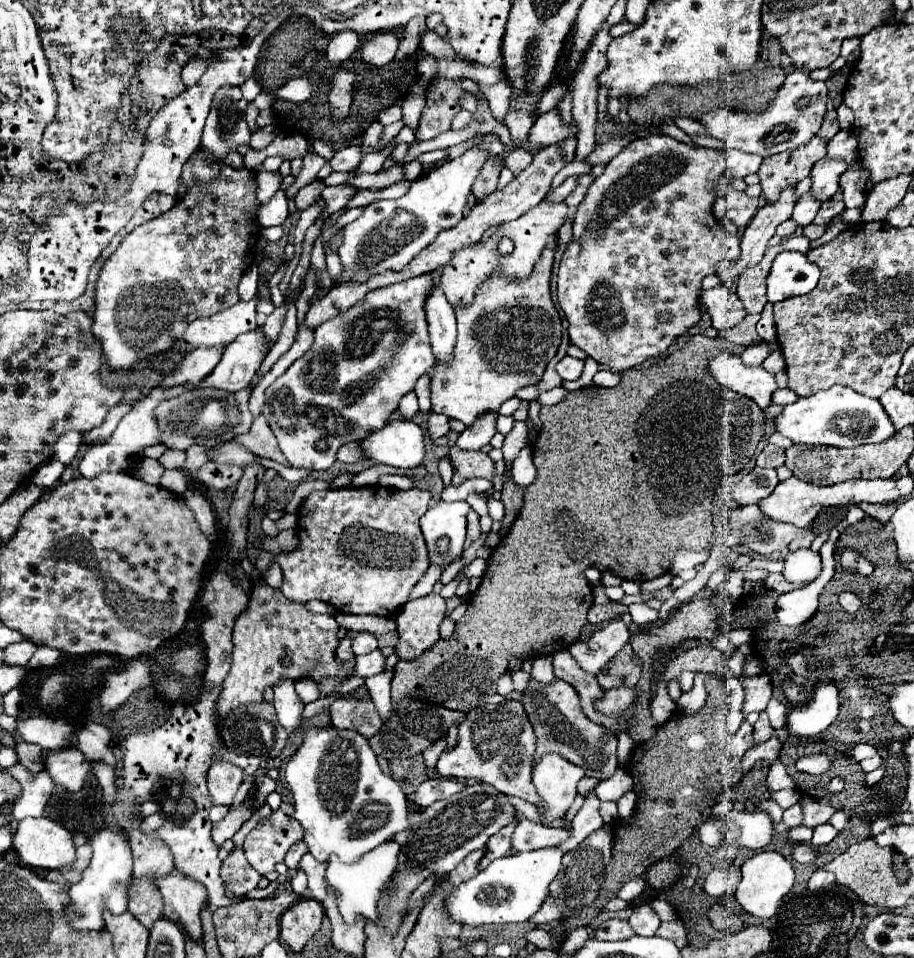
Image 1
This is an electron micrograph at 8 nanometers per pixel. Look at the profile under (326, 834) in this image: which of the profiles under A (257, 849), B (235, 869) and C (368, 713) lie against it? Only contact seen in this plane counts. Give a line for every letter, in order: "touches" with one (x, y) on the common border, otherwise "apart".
A: touches (298, 821)
B: apart
C: touches (349, 729)

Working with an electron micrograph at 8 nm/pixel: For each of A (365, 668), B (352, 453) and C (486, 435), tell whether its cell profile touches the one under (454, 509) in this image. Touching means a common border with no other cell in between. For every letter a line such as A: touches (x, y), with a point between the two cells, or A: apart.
A: apart
B: apart
C: apart

